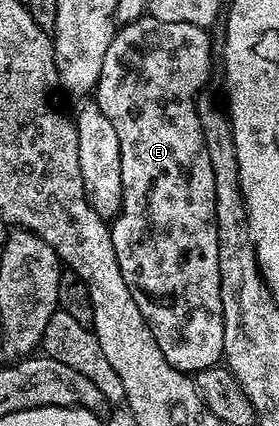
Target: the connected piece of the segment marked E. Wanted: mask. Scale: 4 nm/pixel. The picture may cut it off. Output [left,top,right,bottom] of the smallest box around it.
[95,16,225,376]

